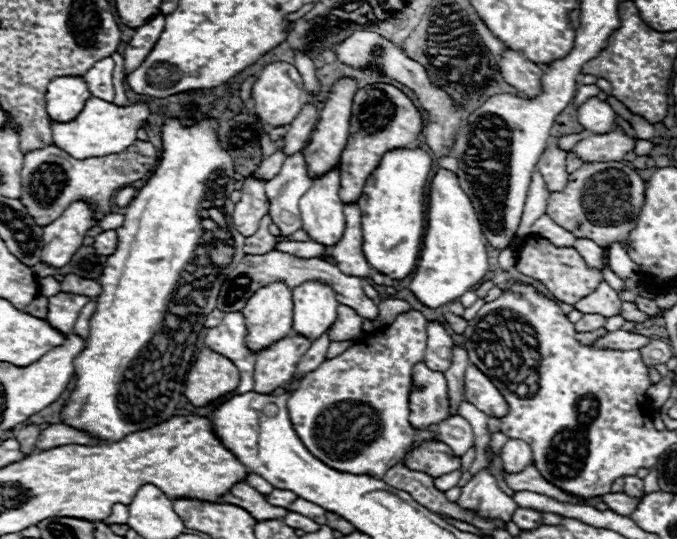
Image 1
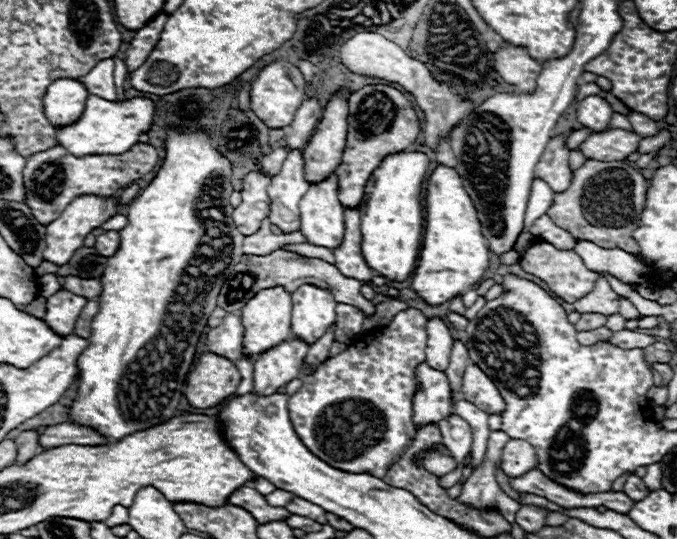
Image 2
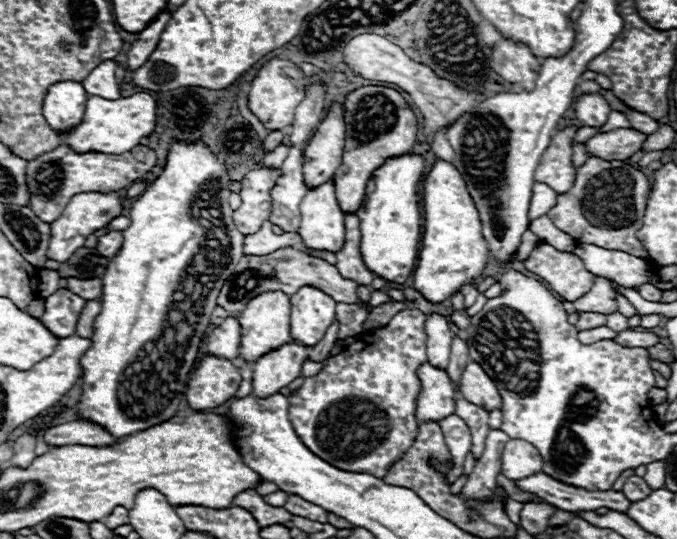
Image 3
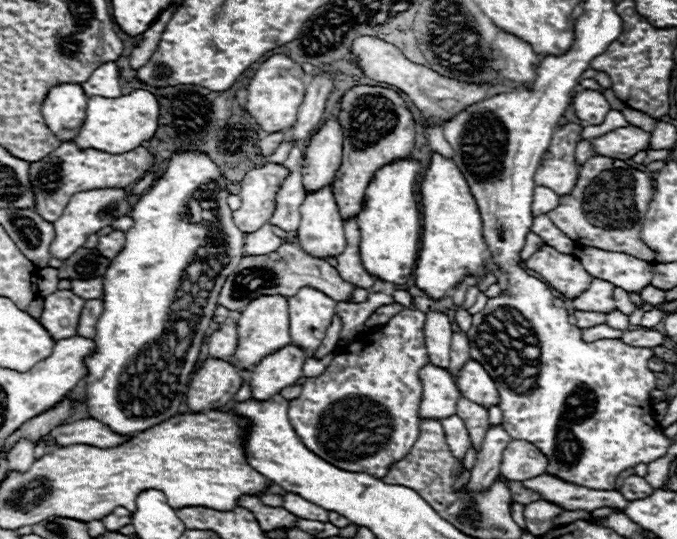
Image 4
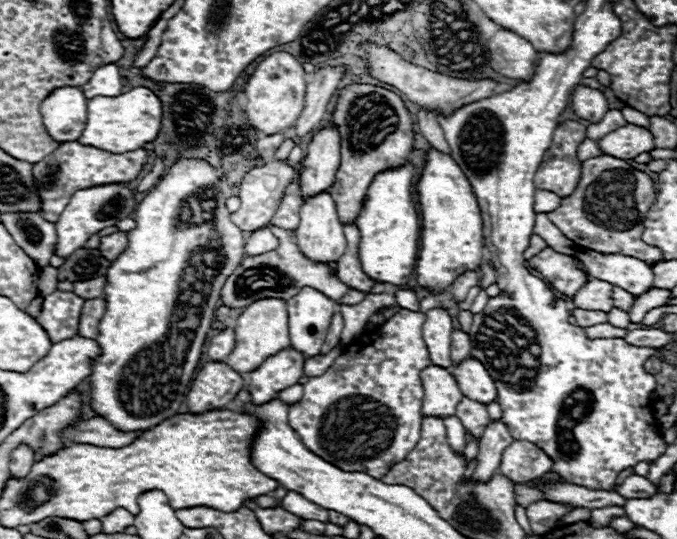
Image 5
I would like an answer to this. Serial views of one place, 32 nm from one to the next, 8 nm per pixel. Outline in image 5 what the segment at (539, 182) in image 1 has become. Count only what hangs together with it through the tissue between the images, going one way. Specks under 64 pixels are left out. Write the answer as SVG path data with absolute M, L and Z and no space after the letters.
M536 190L536 202L534 202L534 210L536 210L536 212L550 212L550 210L556 210L558 204L560 204L560 196L556 196L554 192Z

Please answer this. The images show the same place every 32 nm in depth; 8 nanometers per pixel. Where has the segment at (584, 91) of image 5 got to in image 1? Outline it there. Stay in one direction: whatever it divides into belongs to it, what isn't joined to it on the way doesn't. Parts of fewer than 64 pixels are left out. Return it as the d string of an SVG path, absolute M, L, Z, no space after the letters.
M588 98L582 106L578 106L578 122L592 134L618 130L618 126L614 126L614 116L616 112L610 108L610 104L600 98Z

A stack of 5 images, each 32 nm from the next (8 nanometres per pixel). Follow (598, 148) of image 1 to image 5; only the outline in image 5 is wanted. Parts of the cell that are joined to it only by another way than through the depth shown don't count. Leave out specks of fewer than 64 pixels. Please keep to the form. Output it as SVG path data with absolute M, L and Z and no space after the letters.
M626 124L626 126L610 132L608 136L604 136L598 142L598 146L604 150L604 154L620 158L620 160L636 158L642 152L656 150L652 132L642 126L634 126L634 124Z

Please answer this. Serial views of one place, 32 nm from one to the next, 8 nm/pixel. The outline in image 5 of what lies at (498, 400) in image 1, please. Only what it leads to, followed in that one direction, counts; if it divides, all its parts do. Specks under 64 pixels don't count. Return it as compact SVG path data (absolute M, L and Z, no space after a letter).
M474 356L462 360L458 366L452 366L450 370L462 390L464 396L474 398L482 404L488 404L490 400L496 400L496 386L482 362L478 362Z

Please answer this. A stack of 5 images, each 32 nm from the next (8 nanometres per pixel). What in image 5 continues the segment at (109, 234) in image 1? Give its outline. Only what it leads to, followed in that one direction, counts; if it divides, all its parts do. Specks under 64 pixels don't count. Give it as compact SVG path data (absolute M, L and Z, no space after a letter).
M116 232L116 234L100 238L100 248L98 250L102 250L102 256L112 262L126 248L128 248L128 234L126 232Z

